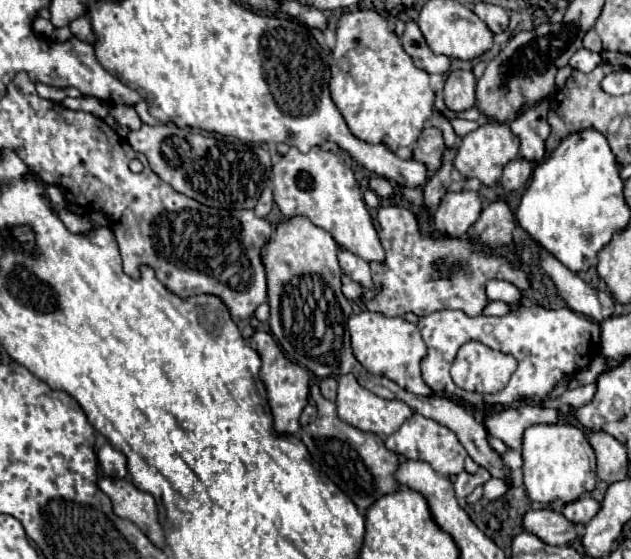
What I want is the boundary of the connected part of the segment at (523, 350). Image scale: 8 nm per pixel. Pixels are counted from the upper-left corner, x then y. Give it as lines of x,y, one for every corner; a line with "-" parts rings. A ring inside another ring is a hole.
517,307
513,309
509,315
505,317
467,317
463,311
435,311
427,317
419,319
419,329
423,335
423,341
427,343
427,355
421,361
421,375
423,381
437,393
447,393
447,395
457,395
465,401
477,401
477,403
497,403
497,405
511,405
515,401
535,401
541,403
541,399
555,387
555,383
565,377
571,375
573,371
577,373
579,369
587,367
593,357
599,353
599,325
591,319
587,319
581,313
571,311
569,307
565,309
543,309
543,307
-
465,341
481,341
483,345
497,349
497,351
505,351
511,353
517,359
517,371
511,375
511,381
507,383
507,387
499,393
491,393
491,395
479,395
479,393
469,393
459,389
453,379
451,379
451,363
455,361
455,355
459,351
459,347

